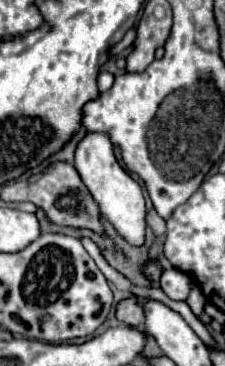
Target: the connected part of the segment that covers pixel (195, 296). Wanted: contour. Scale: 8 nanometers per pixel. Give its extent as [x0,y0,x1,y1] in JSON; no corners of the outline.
[187,284,205,316]

